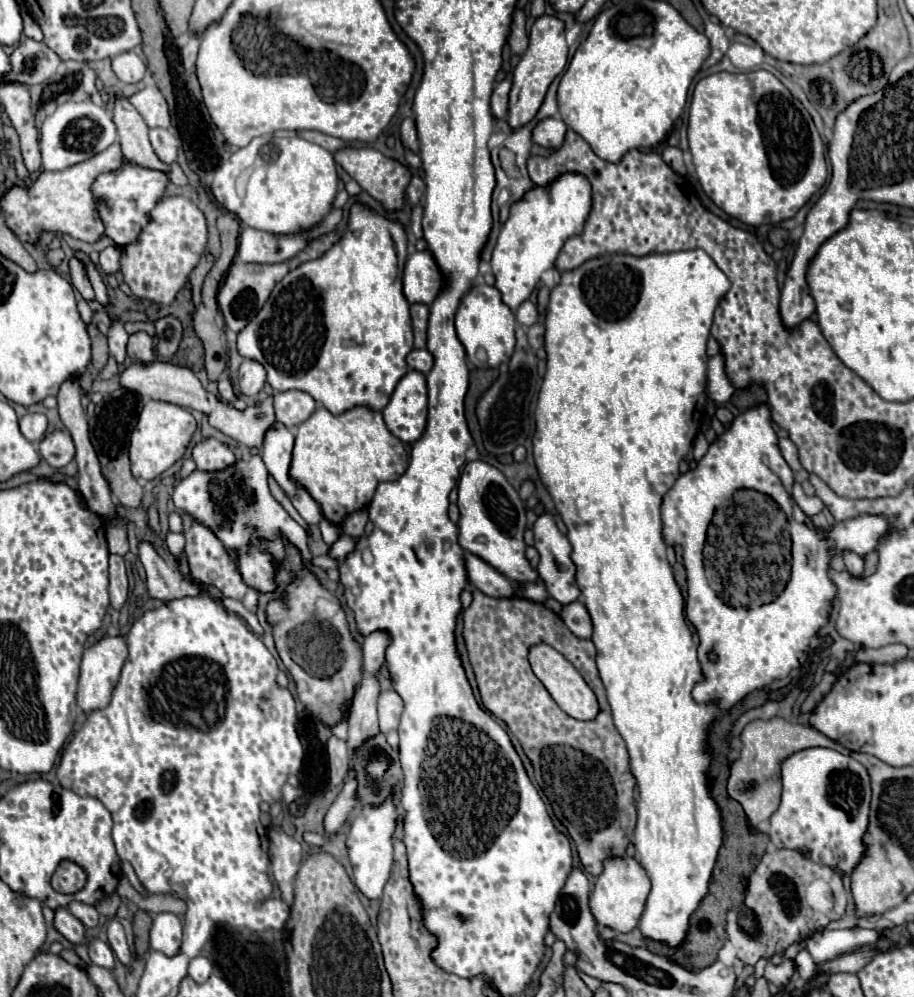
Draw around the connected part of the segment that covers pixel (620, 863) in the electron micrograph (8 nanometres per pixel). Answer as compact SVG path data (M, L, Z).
M626 855L608 857L604 861L604 871L598 875L596 885L592 889L590 909L600 925L612 927L614 931L620 931L620 933L628 933L638 925L648 893L650 893L650 879L634 857L626 857Z

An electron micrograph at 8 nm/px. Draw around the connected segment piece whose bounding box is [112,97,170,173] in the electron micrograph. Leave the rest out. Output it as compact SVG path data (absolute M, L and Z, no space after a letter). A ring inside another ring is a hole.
M122 97L122 99L116 99L112 115L118 127L118 143L122 145L122 153L126 161L136 163L144 169L168 173L170 167L156 157L148 141L148 125L144 123L136 107L132 107L132 103L126 97Z

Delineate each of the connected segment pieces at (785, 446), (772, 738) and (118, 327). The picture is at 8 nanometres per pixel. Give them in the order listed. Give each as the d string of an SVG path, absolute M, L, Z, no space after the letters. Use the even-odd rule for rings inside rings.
M780 439L780 451L792 471L798 471L802 467L800 459L798 459L798 447L790 439Z
M774 717L774 719L756 719L750 721L744 731L740 733L740 741L742 741L742 749L740 749L740 757L736 761L732 761L730 765L730 777L726 783L726 791L728 797L738 801L744 807L744 813L748 817L748 823L752 827L756 827L762 821L768 821L772 817L772 813L778 809L780 805L780 791L782 791L782 783L780 783L780 763L802 749L808 747L828 747L828 749L836 749L840 753L850 753L848 749L840 747L840 743L828 739L826 735L822 735L820 731L816 731L810 725L800 725L800 723L790 723L786 719Z
M116 317L110 319L110 327L108 327L108 335L106 337L108 337L108 349L110 349L110 353L116 357L118 363L124 363L128 333L124 331L122 323Z

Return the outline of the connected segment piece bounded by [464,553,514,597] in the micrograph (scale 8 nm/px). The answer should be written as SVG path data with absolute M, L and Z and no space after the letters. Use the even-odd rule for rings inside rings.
M464 553L464 567L468 583L474 585L478 591L490 597L512 597L514 583L500 575L494 567L484 563L480 557L472 553Z

